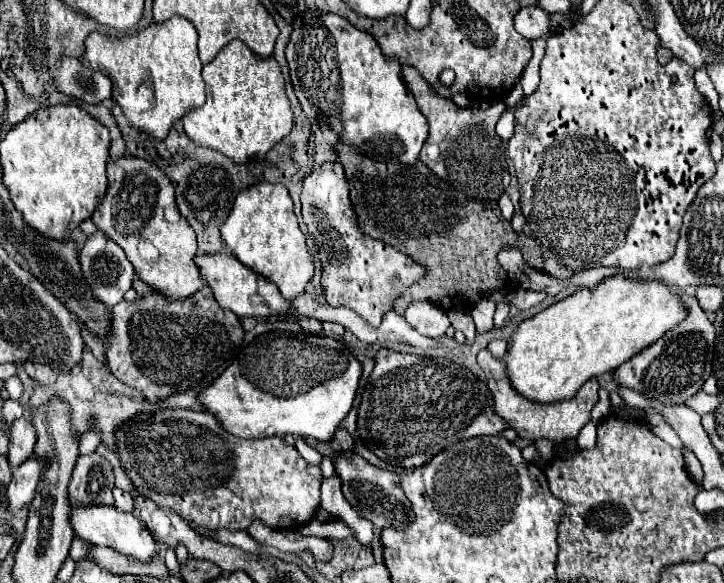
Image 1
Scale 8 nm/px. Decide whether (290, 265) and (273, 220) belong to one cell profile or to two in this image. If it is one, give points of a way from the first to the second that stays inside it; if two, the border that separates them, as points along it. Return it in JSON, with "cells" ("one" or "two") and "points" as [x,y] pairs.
{"cells":"one","points":[[293,236]]}

